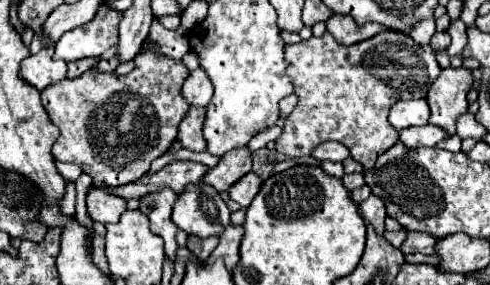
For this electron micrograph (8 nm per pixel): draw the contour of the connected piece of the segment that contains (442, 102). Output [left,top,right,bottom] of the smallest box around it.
[426,67,474,135]

